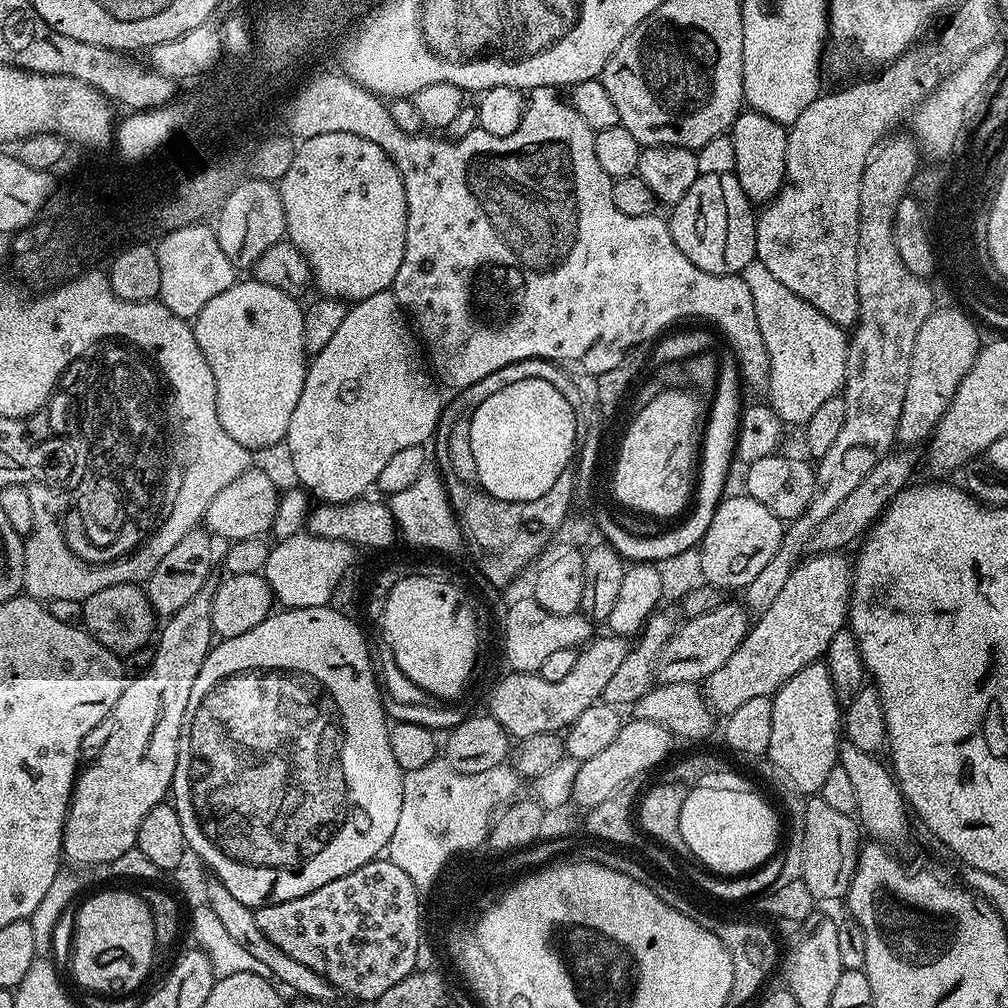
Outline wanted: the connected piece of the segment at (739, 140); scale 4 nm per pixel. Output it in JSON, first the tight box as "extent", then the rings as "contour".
{"extent":[730,111,788,205],"contour":[[[741,111],[730,129],[736,167],[734,175],[753,205],[769,203],[784,185],[784,158],[788,151],[788,134],[785,125],[775,124],[761,112]]]}

